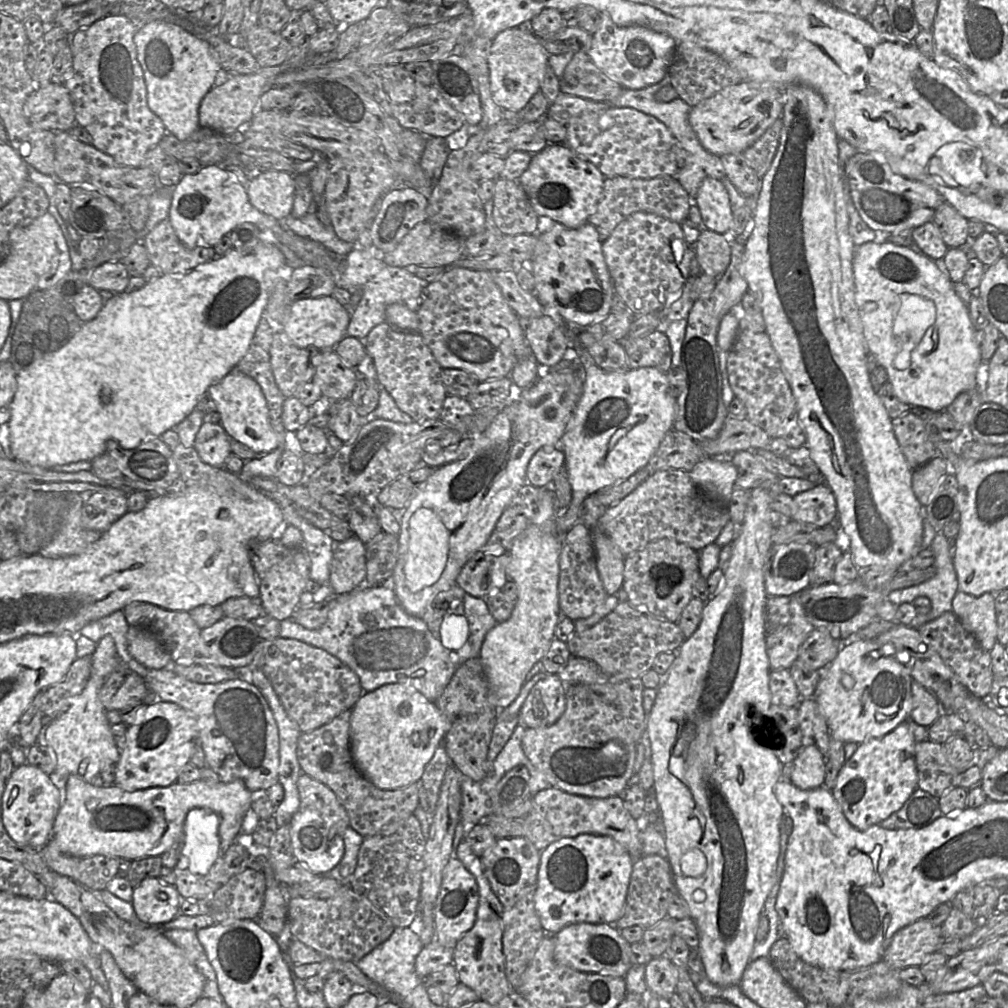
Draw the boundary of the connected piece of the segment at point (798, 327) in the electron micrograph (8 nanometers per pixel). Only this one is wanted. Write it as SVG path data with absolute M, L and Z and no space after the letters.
M792 84L783 88L784 107L781 115L783 123L780 142L772 164L761 179L761 186L756 197L754 220L755 227L745 243L744 256L741 263L741 275L747 282L751 292L761 308L765 332L779 359L783 374L791 388L796 402L798 420L806 436L806 446L811 458L816 463L824 483L832 490L837 507L837 524L844 538L840 544L843 552L849 550L858 568L869 569L871 566L898 568L905 561L920 551L923 534L920 503L912 490L912 469L909 467L893 432L892 419L874 391L867 369L867 348L863 335L862 324L855 304L855 285L853 275L853 256L856 246L849 231L849 215L845 203L845 177L843 166L839 161L838 136L834 129L829 107L820 93L813 88Z

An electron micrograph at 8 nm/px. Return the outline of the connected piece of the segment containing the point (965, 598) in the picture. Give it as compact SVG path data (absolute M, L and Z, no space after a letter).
M957 591L952 600L952 612L964 629L990 652L997 642L995 594L984 593L974 597Z

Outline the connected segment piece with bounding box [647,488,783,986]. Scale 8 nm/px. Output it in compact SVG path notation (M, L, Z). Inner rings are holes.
M754 488L749 491L745 517L737 528L737 534L732 542L732 552L724 570L724 583L719 592L711 596L706 602L702 613L702 620L697 631L683 642L676 658L669 671L661 676L661 685L657 689L657 696L654 706L647 719L647 735L650 741L651 762L654 779L654 796L659 805L660 814L665 825L665 845L668 852L667 859L673 873L673 879L677 894L687 903L689 916L695 922L699 933L698 953L703 964L707 978L719 986L739 985L744 970L746 969L752 950L756 943L756 931L759 920L763 914L764 903L773 887L776 878L777 861L780 852L780 822L783 812L782 806L774 794L774 786L780 780L782 765L771 750L771 744L765 740L768 735L768 725L771 719L765 724L769 708L771 706L769 691L770 666L766 653L765 625L766 625L766 603L769 596L766 593L764 583L764 565L771 550L771 536L775 530L775 524L783 521L782 516L773 512L770 508L773 489ZM693 848L699 848L707 858L707 869L699 877L692 878L685 876L681 871L680 860L684 853Z

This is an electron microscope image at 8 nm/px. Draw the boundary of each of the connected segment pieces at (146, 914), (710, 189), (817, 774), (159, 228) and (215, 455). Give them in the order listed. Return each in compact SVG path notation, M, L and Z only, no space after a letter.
M158 877L146 878L134 888L131 904L140 921L151 926L160 926L182 914L180 912L182 899L185 898L180 896L175 885L162 883Z
M705 178L698 189L696 203L706 229L722 235L731 233L733 210L722 180Z
M816 746L801 748L792 762L791 783L801 790L824 786L826 758Z
M169 219L157 224L143 239L143 245L151 265L157 267L163 275L184 274L219 257L212 246L185 246Z
M203 423L194 447L203 462L217 468L225 468L226 459L232 454L230 436L220 424Z

